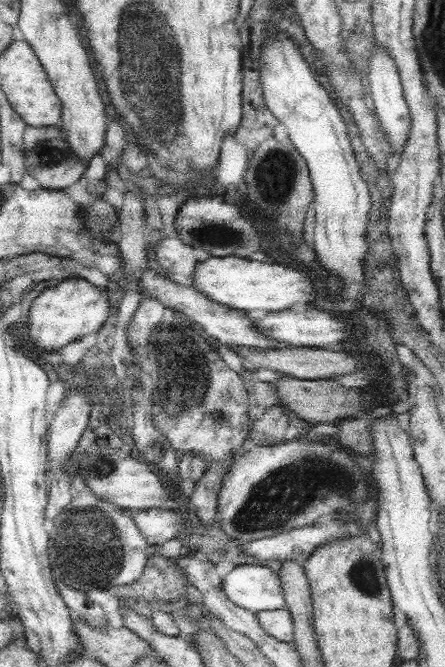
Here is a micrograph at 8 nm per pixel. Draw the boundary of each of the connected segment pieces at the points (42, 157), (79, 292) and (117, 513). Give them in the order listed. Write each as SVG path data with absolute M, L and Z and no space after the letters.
M63 136L39 140L25 151L29 175L43 190L63 191L83 175L86 162L69 151Z
M79 277L63 279L53 287L46 287L39 296L31 302L27 314L28 337L43 352L59 350L81 336L97 332L109 313L108 294L105 289L93 285Z
M76 476L72 478L70 501L55 515L52 522L54 529L48 534L47 556L54 578L61 580L65 586L84 593L85 590L95 588L103 590L131 584L141 576L150 551L148 544L135 527L133 519L127 515L127 511L99 499L95 493L91 493L83 479Z

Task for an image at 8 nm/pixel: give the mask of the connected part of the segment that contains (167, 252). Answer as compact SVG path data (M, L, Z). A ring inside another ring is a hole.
M164 237L152 248L154 259L167 272L169 280L181 286L192 284L193 268L198 262L192 247L181 243L177 238Z

